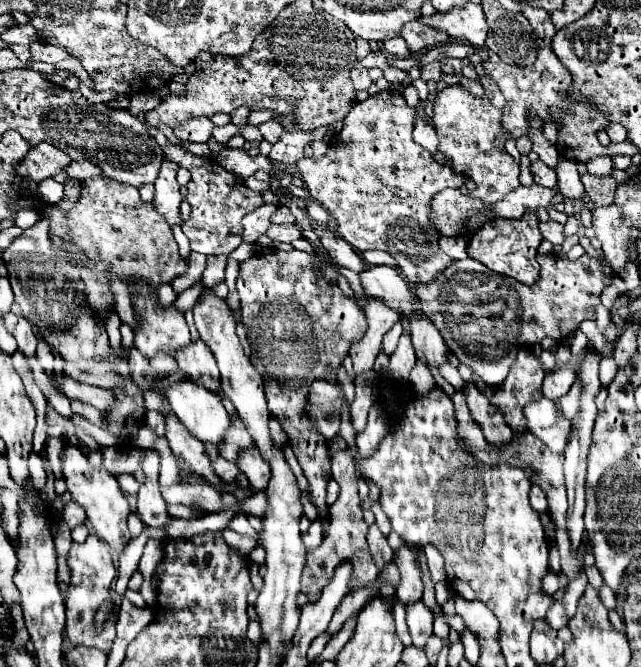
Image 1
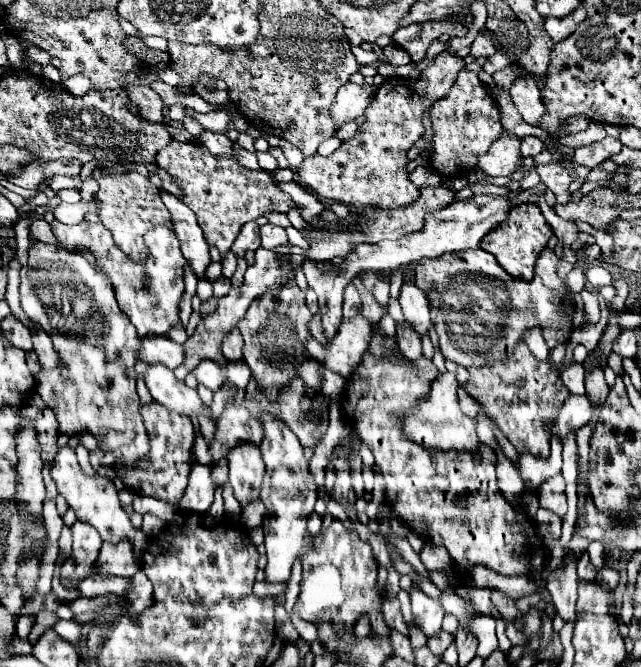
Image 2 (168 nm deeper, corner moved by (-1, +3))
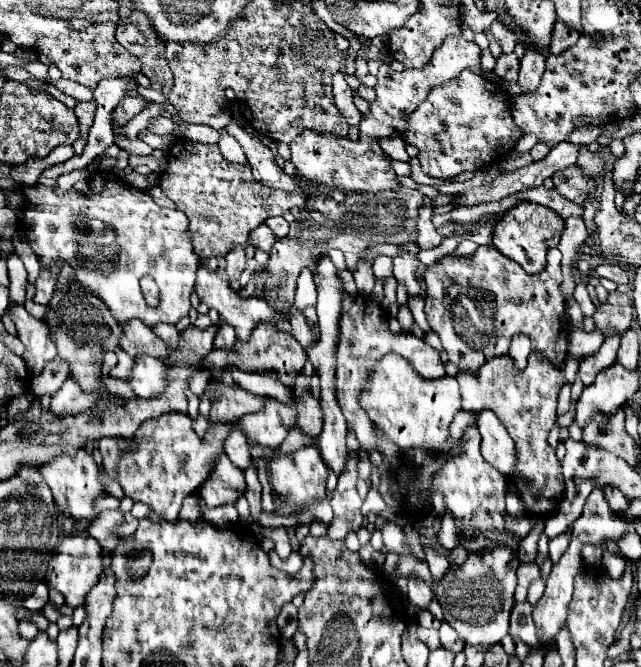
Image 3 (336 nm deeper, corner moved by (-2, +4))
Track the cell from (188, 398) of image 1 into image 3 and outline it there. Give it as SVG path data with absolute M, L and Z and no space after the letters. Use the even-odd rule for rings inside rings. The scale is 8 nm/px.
M138 355L134 359L130 387L142 399L150 399L150 397L160 395L166 389L164 363L160 359L150 359L150 355Z

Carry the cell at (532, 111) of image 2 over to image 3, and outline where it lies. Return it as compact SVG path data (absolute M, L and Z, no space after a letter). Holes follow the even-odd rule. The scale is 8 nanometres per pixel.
M526 49L524 57L520 59L520 75L518 75L518 83L522 87L522 91L534 91L534 87L538 87L542 71L544 71L544 61L546 61L546 53L542 53L540 49Z

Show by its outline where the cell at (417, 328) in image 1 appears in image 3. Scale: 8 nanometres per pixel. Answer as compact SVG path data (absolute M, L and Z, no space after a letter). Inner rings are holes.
M410 241L410 243L402 243L398 255L394 257L394 277L398 279L398 283L404 283L410 291L410 297L420 293L420 281L416 279L416 269L418 269L418 243Z

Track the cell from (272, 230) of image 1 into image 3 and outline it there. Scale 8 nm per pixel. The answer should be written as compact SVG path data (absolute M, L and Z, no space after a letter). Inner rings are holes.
M262 225L262 227L256 227L254 231L250 231L250 241L256 249L262 249L268 253L276 239L274 239L274 233L268 229L268 225Z

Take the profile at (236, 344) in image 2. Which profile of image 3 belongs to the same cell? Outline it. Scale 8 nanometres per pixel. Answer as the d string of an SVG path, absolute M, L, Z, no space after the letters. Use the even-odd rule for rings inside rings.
M222 323L222 325L218 327L216 339L214 339L214 347L216 347L216 349L230 349L230 347L234 347L234 343L236 343L234 329L232 329L228 323Z

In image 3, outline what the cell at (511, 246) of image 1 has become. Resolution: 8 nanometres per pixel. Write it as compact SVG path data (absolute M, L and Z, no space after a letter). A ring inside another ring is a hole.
M518 203L496 223L492 243L502 255L522 265L526 273L540 273L546 263L546 251L558 247L562 231L564 231L564 219L554 211L550 211L548 207L538 207L536 203Z

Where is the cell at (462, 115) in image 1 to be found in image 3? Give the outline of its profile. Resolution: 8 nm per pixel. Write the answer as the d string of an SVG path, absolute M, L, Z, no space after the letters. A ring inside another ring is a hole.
M462 71L458 79L436 85L430 91L426 101L408 117L408 127L402 133L402 137L406 143L418 147L418 159L426 175L440 177L440 179L452 179L464 171L486 169L496 159L500 159L500 155L514 149L514 145L524 133L518 131L518 127L514 127L510 107L512 107L510 97L504 93L504 89L498 83L492 83L480 75L474 75L472 71Z

